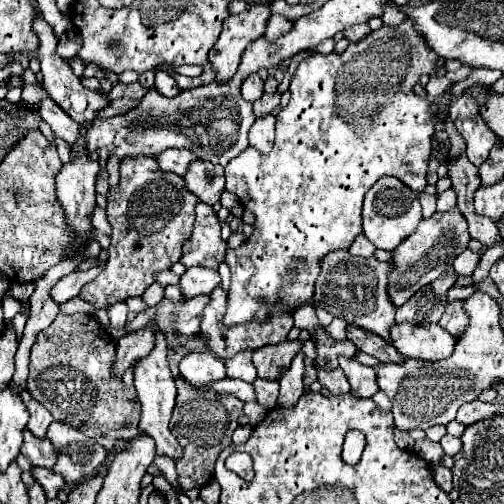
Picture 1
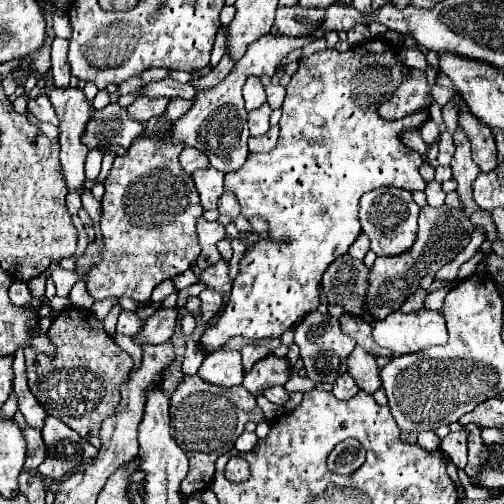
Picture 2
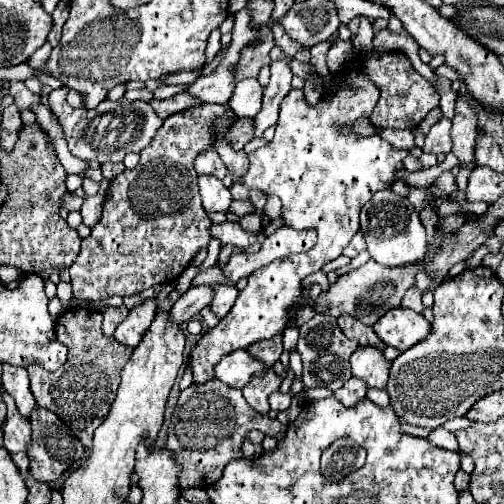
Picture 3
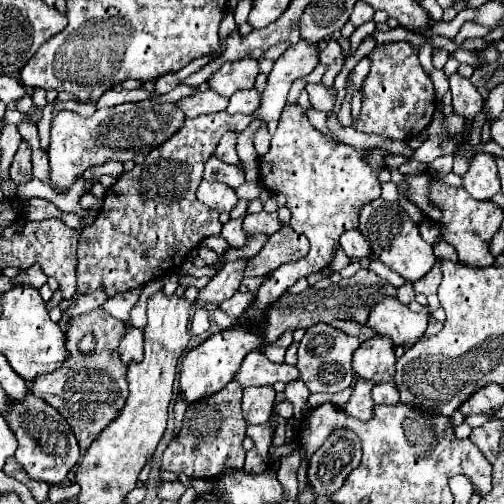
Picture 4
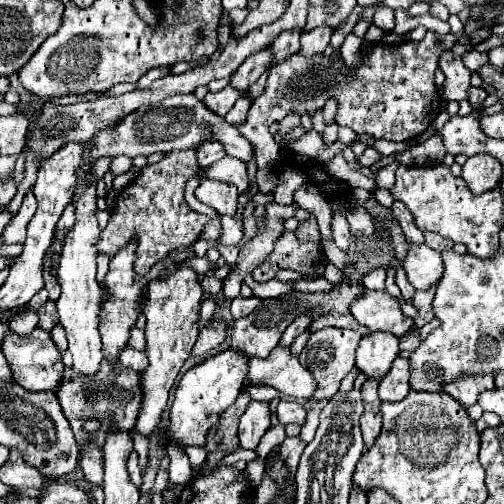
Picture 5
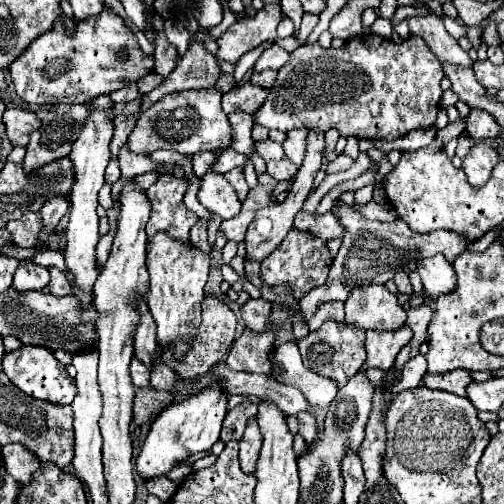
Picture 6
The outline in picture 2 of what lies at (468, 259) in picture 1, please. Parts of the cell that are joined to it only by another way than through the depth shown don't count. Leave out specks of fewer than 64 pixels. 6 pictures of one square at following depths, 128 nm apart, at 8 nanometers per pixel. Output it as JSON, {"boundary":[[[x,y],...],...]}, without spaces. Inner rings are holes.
{"boundary":[[[478,252],[474,258],[470,258],[468,262],[464,262],[462,266],[460,266],[460,270],[458,270],[458,280],[462,280],[462,278],[466,278],[466,276],[470,276],[472,272],[476,272],[476,264],[482,260],[482,254]]]}

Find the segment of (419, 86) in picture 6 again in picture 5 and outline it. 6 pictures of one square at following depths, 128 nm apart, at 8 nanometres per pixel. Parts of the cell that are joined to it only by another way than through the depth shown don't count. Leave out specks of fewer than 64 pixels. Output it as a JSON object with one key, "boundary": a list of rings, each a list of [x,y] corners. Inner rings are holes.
{"boundary":[[[428,30],[422,42],[384,44],[374,42],[362,48],[362,64],[350,70],[342,56],[314,56],[306,58],[300,52],[288,56],[288,60],[276,64],[268,72],[268,84],[262,96],[252,102],[246,124],[238,126],[246,140],[256,148],[256,160],[260,170],[270,170],[278,164],[276,144],[268,132],[270,124],[280,122],[290,114],[290,108],[298,116],[312,116],[316,110],[334,98],[338,102],[336,120],[340,126],[352,128],[356,134],[370,134],[372,138],[384,138],[392,142],[406,142],[420,136],[440,114],[440,94],[434,84],[438,56],[456,44],[456,34],[438,34]]]}

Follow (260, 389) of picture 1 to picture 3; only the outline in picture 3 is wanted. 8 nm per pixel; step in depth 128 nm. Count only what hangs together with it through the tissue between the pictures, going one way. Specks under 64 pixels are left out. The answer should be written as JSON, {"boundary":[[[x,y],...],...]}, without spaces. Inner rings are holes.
{"boundary":[[[274,392],[270,396],[270,408],[280,412],[280,410],[286,410],[290,406],[290,394],[282,394],[282,392]]]}

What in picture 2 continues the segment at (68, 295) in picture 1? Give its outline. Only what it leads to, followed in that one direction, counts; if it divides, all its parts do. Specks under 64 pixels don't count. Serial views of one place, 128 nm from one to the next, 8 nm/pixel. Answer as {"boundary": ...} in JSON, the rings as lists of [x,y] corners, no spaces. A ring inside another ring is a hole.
{"boundary":[[[13,280],[9,288],[9,297],[16,306],[23,306],[32,299],[30,291],[27,289],[27,283],[20,280]]]}

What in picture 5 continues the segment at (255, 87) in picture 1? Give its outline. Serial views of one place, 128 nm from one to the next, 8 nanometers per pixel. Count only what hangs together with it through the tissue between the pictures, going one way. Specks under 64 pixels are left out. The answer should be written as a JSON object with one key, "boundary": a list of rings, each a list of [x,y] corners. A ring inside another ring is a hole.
{"boundary":[[[240,98],[240,100],[236,100],[234,108],[224,116],[226,122],[230,122],[230,124],[234,124],[234,126],[236,126],[236,124],[244,124],[248,108],[250,108],[250,100],[248,100],[248,98]]]}

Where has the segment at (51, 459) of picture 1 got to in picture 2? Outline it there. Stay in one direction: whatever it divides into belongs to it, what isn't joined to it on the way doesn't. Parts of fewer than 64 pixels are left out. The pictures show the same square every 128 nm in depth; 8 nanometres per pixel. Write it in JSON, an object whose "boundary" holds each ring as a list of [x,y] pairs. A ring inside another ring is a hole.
{"boundary":[[[20,412],[14,414],[14,424],[20,428],[24,440],[26,440],[26,464],[24,464],[24,472],[30,472],[30,470],[36,470],[42,462],[44,462],[44,442],[42,442],[42,436],[36,428],[28,426],[24,422],[24,416]]]}

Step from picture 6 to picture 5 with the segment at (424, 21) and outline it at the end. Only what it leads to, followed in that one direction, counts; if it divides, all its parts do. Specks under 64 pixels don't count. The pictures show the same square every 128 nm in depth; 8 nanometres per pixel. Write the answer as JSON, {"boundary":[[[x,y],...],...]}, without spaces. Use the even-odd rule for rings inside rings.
{"boundary":[[[444,50],[444,54],[440,54],[438,64],[440,64],[442,72],[446,74],[442,98],[446,102],[466,100],[468,90],[470,90],[470,70],[464,66],[462,56],[454,56],[452,50]]]}

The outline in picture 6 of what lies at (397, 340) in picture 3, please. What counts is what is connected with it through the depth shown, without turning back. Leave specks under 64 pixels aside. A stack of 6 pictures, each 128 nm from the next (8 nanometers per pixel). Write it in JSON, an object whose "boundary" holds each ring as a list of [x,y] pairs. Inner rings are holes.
{"boundary":[[[380,284],[356,286],[346,298],[344,310],[348,324],[364,330],[396,330],[404,326],[406,320],[406,312],[398,304],[396,294]]]}

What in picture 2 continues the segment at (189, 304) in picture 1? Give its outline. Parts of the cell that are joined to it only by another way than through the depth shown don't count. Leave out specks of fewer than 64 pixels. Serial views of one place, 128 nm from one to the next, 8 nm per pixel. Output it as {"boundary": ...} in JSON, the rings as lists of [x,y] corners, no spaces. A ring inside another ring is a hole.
{"boundary":[[[206,288],[202,294],[200,294],[200,300],[202,300],[202,316],[200,320],[208,322],[214,318],[214,314],[222,308],[222,302],[224,302],[224,294],[216,292],[216,290],[210,290]]]}

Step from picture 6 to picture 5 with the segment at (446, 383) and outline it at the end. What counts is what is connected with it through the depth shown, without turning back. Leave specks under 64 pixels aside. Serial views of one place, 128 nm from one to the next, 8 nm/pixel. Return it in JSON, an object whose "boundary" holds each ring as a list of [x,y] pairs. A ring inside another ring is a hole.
{"boundary":[[[460,376],[460,380],[452,380],[452,384],[444,384],[444,392],[456,398],[464,408],[476,404],[478,394],[494,388],[492,376]]]}

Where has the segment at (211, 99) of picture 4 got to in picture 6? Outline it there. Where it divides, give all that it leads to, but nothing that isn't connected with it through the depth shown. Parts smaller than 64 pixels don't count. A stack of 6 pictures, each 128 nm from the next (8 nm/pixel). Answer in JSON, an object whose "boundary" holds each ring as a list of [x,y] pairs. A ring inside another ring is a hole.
{"boundary":[[[244,84],[228,94],[224,94],[222,98],[222,108],[226,114],[232,114],[236,110],[242,110],[246,114],[256,114],[256,110],[260,110],[260,104],[264,104],[268,96],[268,88],[260,88],[254,84]]]}

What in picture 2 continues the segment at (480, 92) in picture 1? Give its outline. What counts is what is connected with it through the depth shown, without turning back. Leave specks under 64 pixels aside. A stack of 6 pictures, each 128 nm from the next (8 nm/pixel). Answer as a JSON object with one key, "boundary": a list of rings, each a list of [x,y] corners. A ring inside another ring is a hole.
{"boundary":[[[464,108],[460,110],[460,126],[472,144],[472,160],[480,166],[480,170],[488,172],[496,168],[498,150],[494,142],[494,132]]]}

